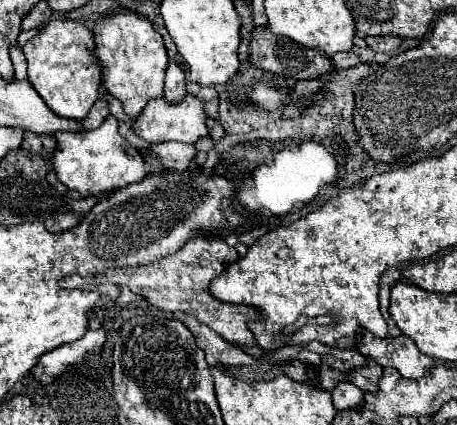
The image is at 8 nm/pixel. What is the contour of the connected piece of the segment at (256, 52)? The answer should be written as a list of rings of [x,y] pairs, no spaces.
[[[255,27],[251,33],[251,41],[249,41],[249,61],[263,69],[263,71],[271,71],[275,75],[293,79],[293,81],[301,81],[301,79],[315,79],[321,77],[323,73],[333,71],[331,67],[331,59],[317,51],[317,49],[307,49],[301,47],[299,43],[287,39],[287,37],[277,37],[269,31],[269,27]]]

